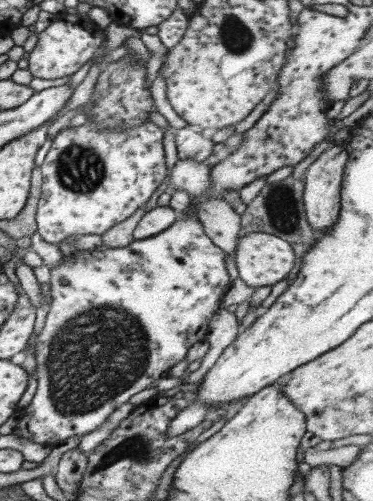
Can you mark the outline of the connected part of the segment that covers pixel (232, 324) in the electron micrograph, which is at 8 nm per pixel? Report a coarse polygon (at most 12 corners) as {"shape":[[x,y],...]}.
{"shape":[[219,308],[209,322],[209,349],[201,367],[187,373],[187,361],[175,364],[168,376],[200,384],[228,345],[239,335],[239,321]]}

